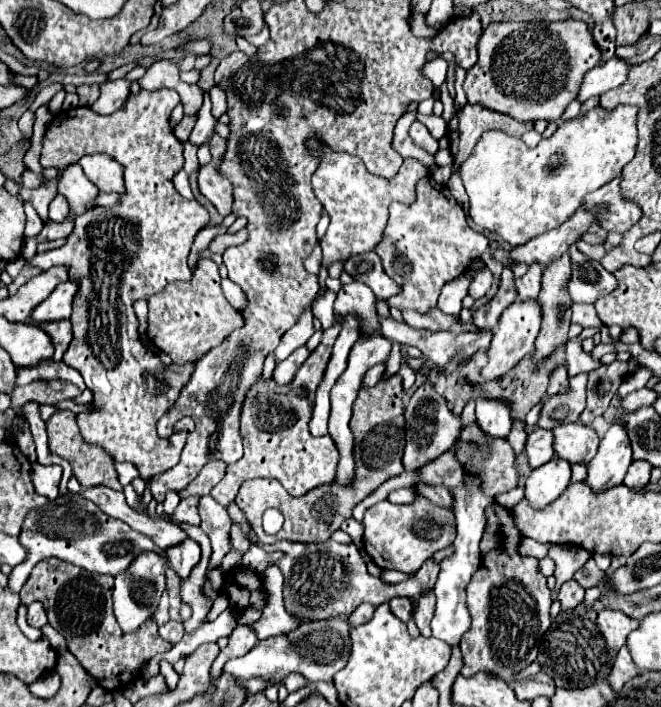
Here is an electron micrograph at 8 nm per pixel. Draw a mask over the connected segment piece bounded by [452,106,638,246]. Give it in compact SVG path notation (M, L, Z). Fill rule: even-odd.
M618 106L614 112L594 108L584 118L574 118L570 122L560 124L550 138L542 140L532 150L520 138L512 138L498 130L482 134L468 160L464 160L458 166L456 164L452 166L452 172L456 172L462 178L466 194L470 198L468 214L472 222L484 230L496 232L510 246L526 244L538 234L544 234L564 224L578 210L586 194L608 184L634 158L638 142L636 116L638 116L636 106Z

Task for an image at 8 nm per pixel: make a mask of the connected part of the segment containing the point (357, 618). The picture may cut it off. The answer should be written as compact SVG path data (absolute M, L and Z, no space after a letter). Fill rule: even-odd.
M360 604L356 614L348 616L348 622L350 622L350 626L360 626L360 624L368 622L372 618L372 614L374 614L374 606L372 604Z

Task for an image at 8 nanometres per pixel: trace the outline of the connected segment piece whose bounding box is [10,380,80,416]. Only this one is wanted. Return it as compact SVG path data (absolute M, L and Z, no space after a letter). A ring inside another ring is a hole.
M34 380L28 386L16 385L11 392L11 408L20 416L21 407L26 402L38 402L38 404L56 404L60 400L76 398L80 394L78 386L62 380Z

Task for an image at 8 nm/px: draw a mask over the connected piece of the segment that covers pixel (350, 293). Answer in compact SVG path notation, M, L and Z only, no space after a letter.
M360 282L342 284L342 290L336 294L334 315L344 316L349 313L356 313L362 318L362 324L366 328L370 328L370 324L376 324L374 296L370 300L370 294L372 294L372 290Z

